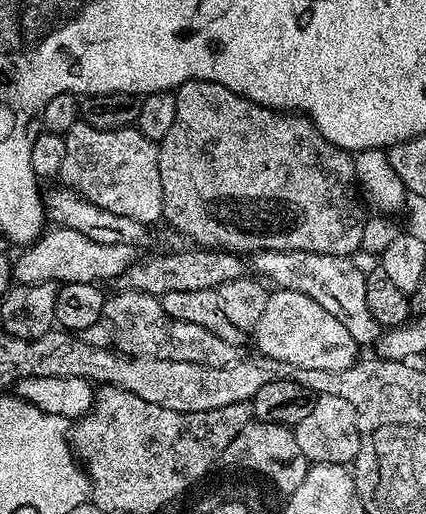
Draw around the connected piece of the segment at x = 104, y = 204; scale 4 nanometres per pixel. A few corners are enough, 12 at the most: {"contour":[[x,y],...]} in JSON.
{"contour":[[76,122],[58,179],[93,206],[151,226],[159,146],[138,127]]}

